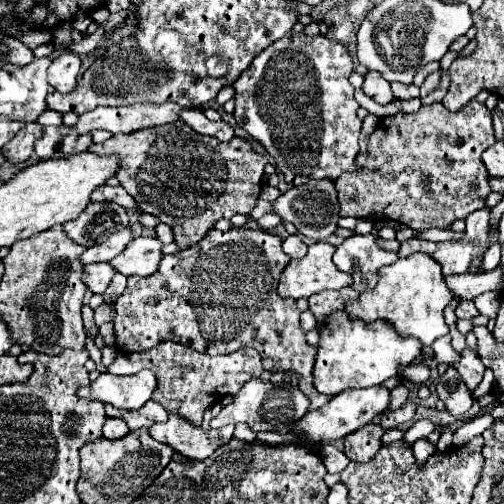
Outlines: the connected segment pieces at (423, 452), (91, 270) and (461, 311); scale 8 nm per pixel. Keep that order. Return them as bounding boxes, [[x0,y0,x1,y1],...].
[[413,439,435,463],[81,263,115,295],[455,301,479,319]]

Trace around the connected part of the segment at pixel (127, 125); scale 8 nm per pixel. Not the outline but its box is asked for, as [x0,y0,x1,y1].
[77,103,183,135]

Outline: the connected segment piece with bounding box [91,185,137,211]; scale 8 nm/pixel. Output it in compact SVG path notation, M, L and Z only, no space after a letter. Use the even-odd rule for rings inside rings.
M109 185L97 187L97 191L93 191L93 195L91 195L91 201L95 201L95 203L97 201L117 201L121 207L137 211L133 197L123 187L109 187Z

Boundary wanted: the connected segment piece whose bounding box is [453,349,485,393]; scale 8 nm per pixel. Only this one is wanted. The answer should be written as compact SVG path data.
M465 349L465 351L461 353L461 361L459 361L459 363L455 363L455 365L453 365L453 369L461 375L463 383L465 383L465 385L469 387L469 391L473 393L473 391L477 389L477 385L479 385L481 377L483 377L485 365L481 363L481 359L477 357L477 353L475 353L475 351Z

